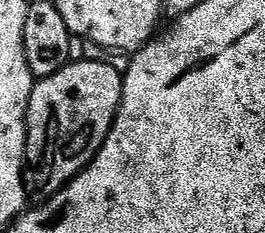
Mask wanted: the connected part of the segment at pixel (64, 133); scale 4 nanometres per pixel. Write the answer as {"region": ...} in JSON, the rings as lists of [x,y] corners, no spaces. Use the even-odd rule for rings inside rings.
{"region":[[[80,60],[77,64],[72,64],[72,62],[65,63],[64,67],[60,68],[52,76],[45,76],[43,78],[37,79],[33,83],[30,91],[26,96],[26,107],[22,112],[22,119],[24,122],[24,150],[22,153],[22,184],[26,189],[27,195],[40,196],[36,198],[47,198],[52,195],[54,192],[60,191],[81,168],[84,167],[86,160],[84,156],[84,151],[88,148],[88,143],[92,139],[95,141],[97,139],[96,132],[99,134],[107,133],[111,123],[112,117],[116,114],[116,108],[120,104],[120,86],[122,83],[122,76],[119,71],[115,72],[108,64],[103,64],[100,60]]]}

